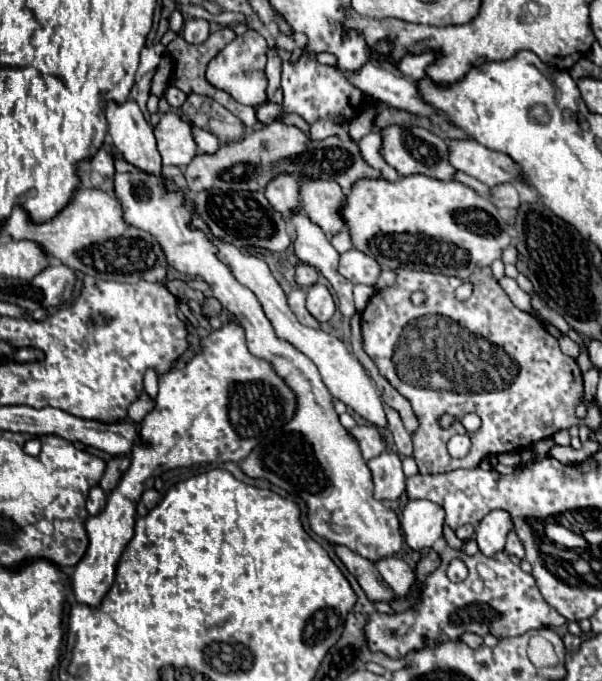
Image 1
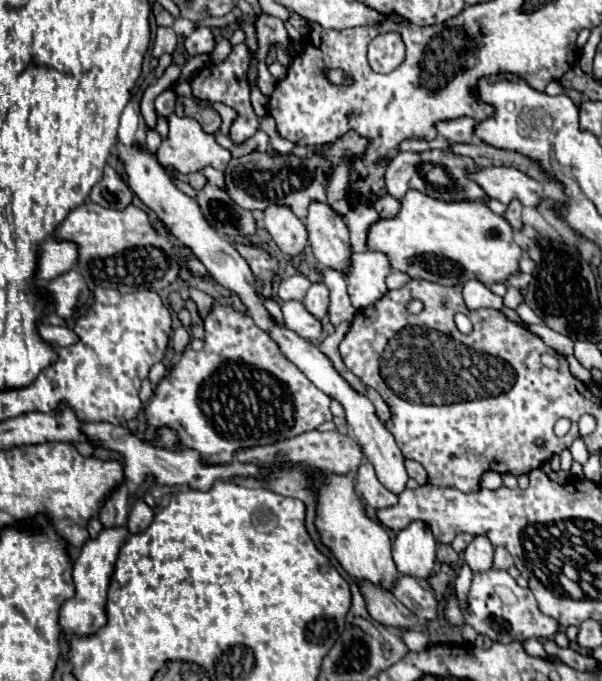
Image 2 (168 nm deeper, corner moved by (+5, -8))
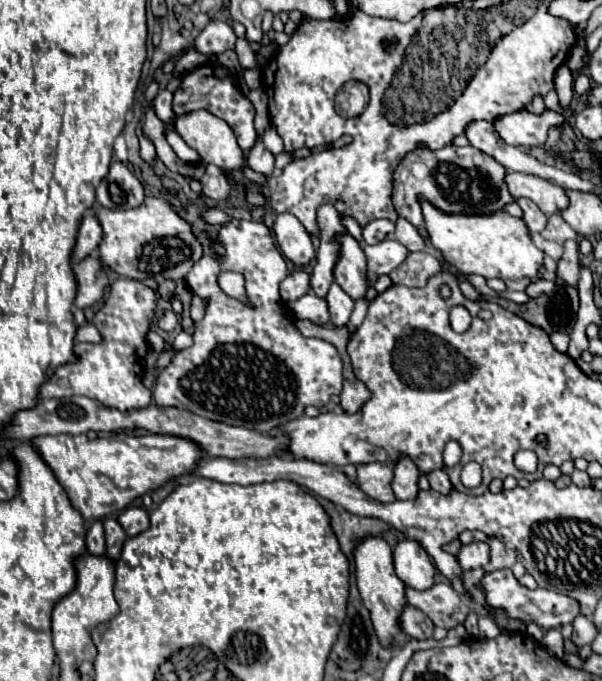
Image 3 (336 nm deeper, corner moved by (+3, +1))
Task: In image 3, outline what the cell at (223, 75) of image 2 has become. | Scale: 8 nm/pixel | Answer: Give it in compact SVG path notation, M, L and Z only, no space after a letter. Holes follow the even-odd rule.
M206 63L206 65L200 65L182 77L180 89L176 89L176 93L174 93L174 113L182 115L182 113L198 111L198 109L206 109L212 115L226 121L232 127L242 151L248 151L254 145L254 141L258 137L256 129L254 129L254 105L240 91L236 79L230 75L230 71L224 65Z

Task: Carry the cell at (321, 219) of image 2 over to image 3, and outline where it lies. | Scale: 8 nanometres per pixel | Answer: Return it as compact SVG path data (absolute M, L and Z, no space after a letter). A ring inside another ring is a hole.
M338 233L336 243L340 251L334 265L334 279L352 299L360 299L366 293L366 255L350 233Z

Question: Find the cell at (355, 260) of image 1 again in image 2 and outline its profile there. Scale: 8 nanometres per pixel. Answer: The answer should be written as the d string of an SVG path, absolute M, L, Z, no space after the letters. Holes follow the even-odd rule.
M374 250L352 254L352 266L346 274L350 302L356 310L370 306L386 294L386 276L392 266L388 266L388 258L384 254L376 254Z

